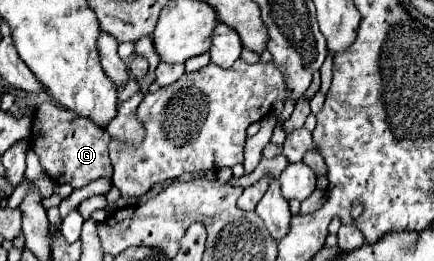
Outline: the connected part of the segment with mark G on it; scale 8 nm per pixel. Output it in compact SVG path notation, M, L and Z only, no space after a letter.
M44 102L36 108L32 120L32 148L40 156L40 162L46 174L56 184L72 184L82 188L98 178L112 176L112 164L108 158L108 140L106 130L98 128L86 118L76 118L70 110L56 106L54 102Z

